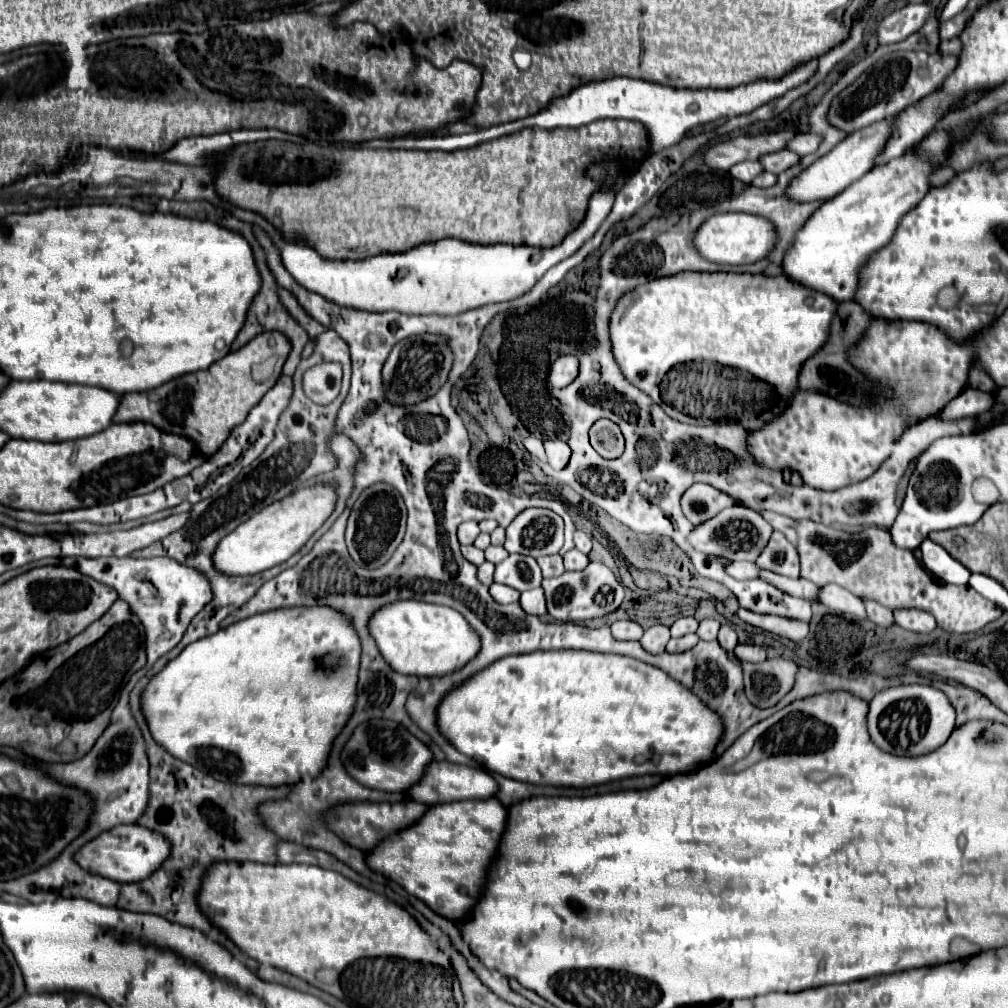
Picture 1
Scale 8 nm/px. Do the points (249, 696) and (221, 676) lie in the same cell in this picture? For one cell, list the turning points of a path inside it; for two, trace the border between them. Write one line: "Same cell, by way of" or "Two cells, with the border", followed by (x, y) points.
Same cell, by way of (223, 673)

